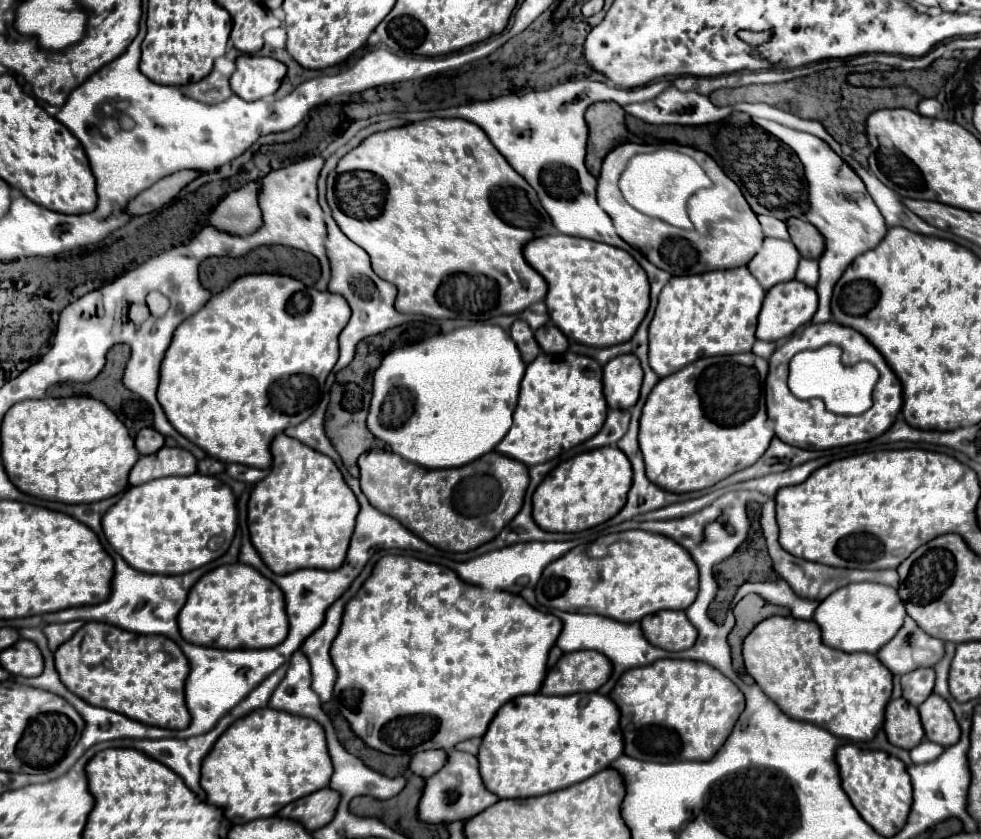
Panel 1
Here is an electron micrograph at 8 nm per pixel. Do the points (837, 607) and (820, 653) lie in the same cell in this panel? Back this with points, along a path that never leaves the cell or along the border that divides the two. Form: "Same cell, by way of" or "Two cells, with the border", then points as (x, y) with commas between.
Two cells, with the border (817, 621), (818, 626), (821, 628), (822, 638), (828, 646), (836, 648), (836, 650), (843, 650), (844, 652), (849, 653), (867, 652), (876, 655)

